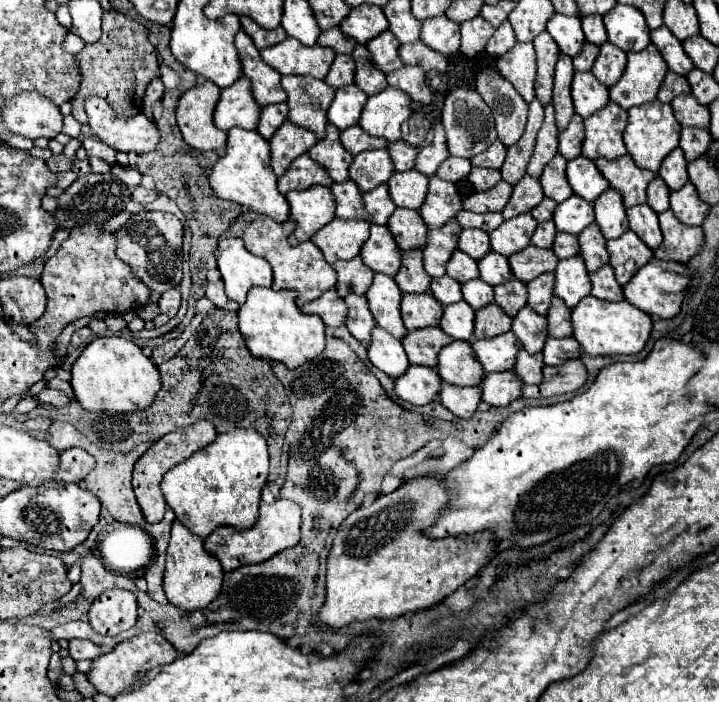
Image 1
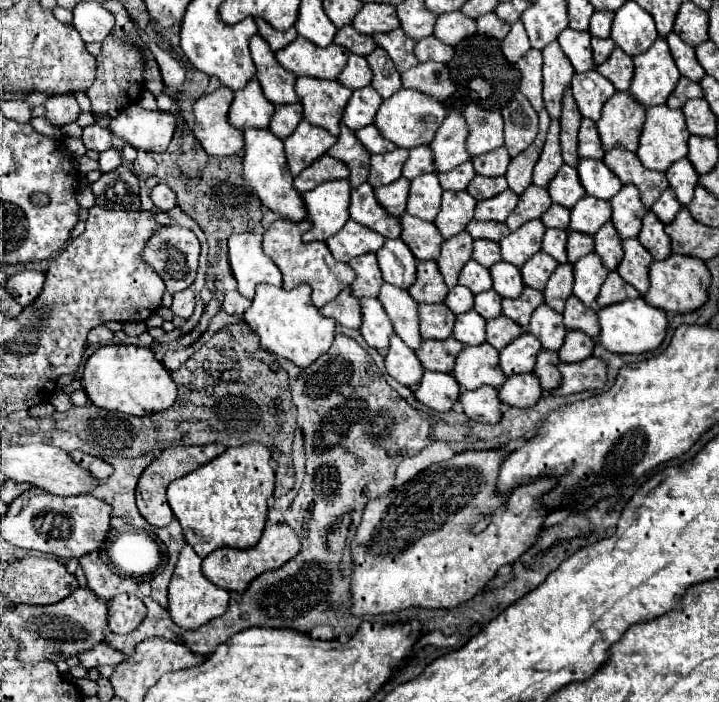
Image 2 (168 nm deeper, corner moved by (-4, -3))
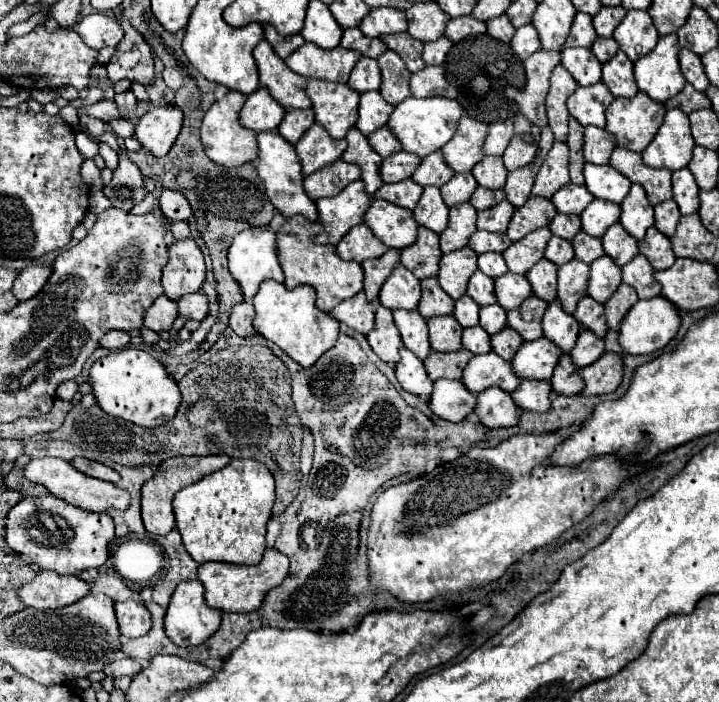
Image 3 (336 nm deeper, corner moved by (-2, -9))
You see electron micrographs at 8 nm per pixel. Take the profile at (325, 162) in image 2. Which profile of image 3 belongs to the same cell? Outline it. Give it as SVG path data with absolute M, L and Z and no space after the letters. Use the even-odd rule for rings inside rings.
M337 159L335 163L305 177L305 191L313 201L321 197L333 197L341 193L349 183L357 181L359 177L361 177L361 169L355 163Z

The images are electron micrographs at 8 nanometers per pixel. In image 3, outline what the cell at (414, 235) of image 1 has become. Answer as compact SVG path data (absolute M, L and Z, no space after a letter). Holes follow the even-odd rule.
M419 227L417 241L401 251L401 265L407 267L417 279L437 277L439 259L439 235L427 227Z

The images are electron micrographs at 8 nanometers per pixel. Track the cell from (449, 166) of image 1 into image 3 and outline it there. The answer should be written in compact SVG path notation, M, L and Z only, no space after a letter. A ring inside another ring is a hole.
M457 173L447 185L441 187L441 195L449 207L455 207L467 203L475 193L475 189L477 189L477 181L471 173Z

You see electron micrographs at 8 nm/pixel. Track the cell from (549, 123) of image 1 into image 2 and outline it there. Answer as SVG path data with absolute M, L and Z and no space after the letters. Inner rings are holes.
M553 119L547 131L545 147L533 171L533 183L539 187L547 187L561 165L563 165L563 157L561 157L561 147L559 147L559 121Z

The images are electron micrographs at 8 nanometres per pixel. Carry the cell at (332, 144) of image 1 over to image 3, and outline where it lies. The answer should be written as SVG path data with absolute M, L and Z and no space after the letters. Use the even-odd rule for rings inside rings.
M355 127L347 133L347 143L349 145L343 153L343 159L361 167L361 171L363 171L361 179L365 181L365 191L369 195L373 195L383 185L383 179L379 177L379 165L383 163L383 157L379 153L375 153L375 149L369 145L367 137L363 133L359 133L359 129L355 129Z

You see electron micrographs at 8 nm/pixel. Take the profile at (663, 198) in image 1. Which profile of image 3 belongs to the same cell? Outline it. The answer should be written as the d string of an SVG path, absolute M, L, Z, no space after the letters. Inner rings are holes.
M673 199L655 205L655 227L663 235L667 235L667 237L675 235L679 217L681 217L681 213L679 213L679 207L677 207L677 203Z

